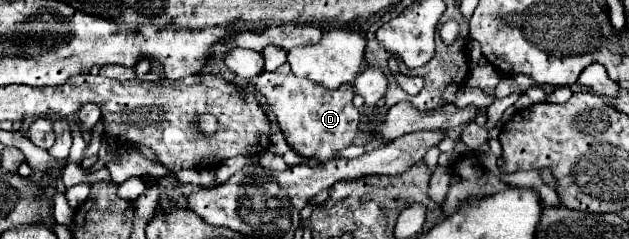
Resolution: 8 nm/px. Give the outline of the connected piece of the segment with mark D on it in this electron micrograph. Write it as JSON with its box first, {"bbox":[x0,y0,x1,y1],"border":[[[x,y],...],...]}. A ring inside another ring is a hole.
{"bbox":[248,63,360,161],"border":[[[288,63],[278,67],[272,73],[260,73],[254,79],[248,79],[250,85],[254,85],[272,105],[272,111],[278,117],[280,129],[288,141],[288,145],[302,157],[328,161],[338,157],[338,153],[352,145],[356,133],[358,133],[358,119],[360,113],[352,105],[354,87],[342,85],[334,91],[324,89],[322,85],[296,77]]]}

